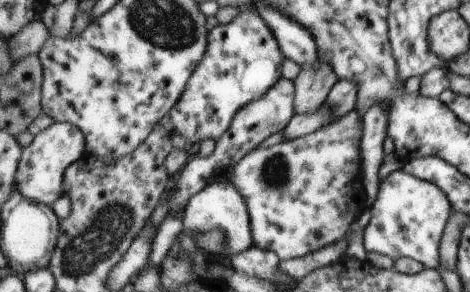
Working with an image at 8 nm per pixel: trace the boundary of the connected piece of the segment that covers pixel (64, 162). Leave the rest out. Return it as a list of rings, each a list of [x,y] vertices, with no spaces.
[[[52,122],[38,133],[28,148],[23,148],[22,158],[16,173],[18,188],[30,200],[53,207],[62,196],[64,190],[64,175],[66,169],[87,153],[87,142],[84,132],[72,122]]]

